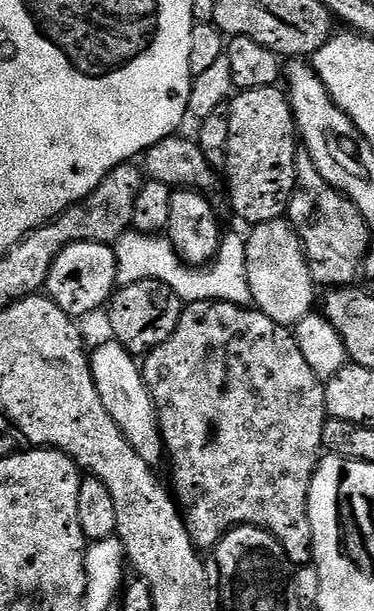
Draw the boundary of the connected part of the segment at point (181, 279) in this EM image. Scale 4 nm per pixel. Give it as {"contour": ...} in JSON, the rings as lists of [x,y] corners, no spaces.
{"contour":[[[128,232],[114,243],[115,258],[119,264],[119,286],[128,286],[137,280],[161,280],[177,292],[184,303],[232,302],[245,306],[251,302],[247,275],[247,244],[244,235],[224,233],[219,254],[206,266],[192,266],[180,258],[170,237],[155,232]]]}

